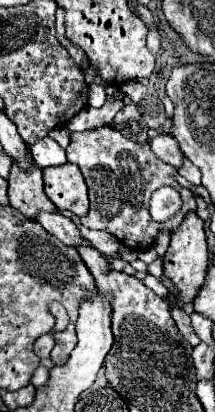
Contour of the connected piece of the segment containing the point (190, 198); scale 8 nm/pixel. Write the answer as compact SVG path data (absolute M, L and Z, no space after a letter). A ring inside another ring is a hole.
M111 125L81 131L81 133L71 133L67 159L69 163L79 165L85 183L89 187L91 209L85 217L81 217L83 227L101 229L101 231L107 229L111 235L115 235L123 245L131 249L149 249L161 231L175 231L191 211L193 213L197 211L195 193L187 187L181 187L175 179L177 169L157 159L151 153L149 143L129 141ZM163 185L171 185L181 193L183 207L177 213L177 217L173 217L171 221L157 223L149 215L149 197L155 189Z

